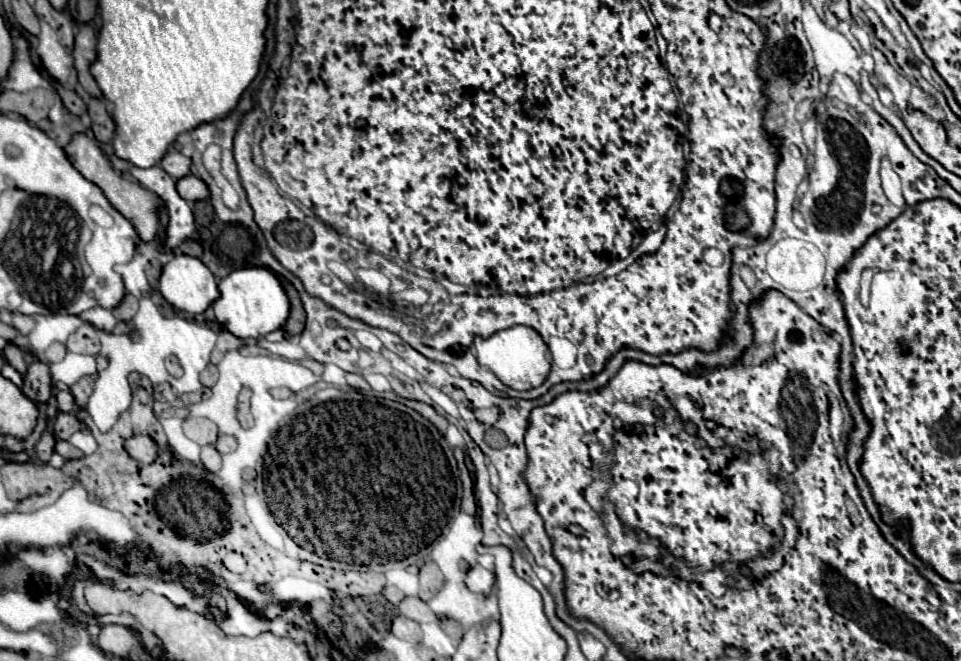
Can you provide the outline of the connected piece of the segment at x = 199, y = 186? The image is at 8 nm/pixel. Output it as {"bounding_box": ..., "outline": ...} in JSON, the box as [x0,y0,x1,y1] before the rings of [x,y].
{"bounding_box":[177,175,209,201],"outline":[[[185,175],[177,181],[177,193],[185,199],[185,201],[205,201],[209,197],[207,193],[207,185],[203,185],[203,181],[199,181],[199,177],[195,175]]]}

